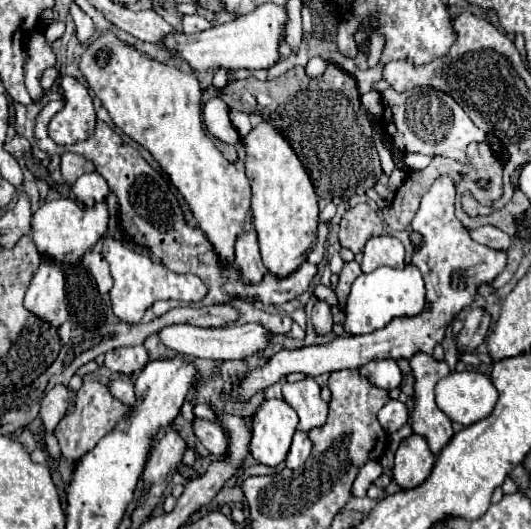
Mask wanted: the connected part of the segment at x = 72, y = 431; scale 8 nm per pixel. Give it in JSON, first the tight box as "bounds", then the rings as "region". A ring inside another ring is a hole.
{"bounds":[55,377,129,465],"region":[[[87,377],[81,385],[81,389],[77,391],[77,399],[75,399],[75,411],[65,415],[61,419],[61,423],[57,425],[55,429],[55,435],[59,439],[59,447],[61,447],[61,453],[67,457],[69,465],[73,465],[81,455],[85,455],[87,451],[91,451],[101,437],[105,437],[113,427],[115,423],[129,413],[129,407],[123,405],[119,399],[115,399],[107,385],[101,383],[101,381],[95,381],[93,377]]]}

